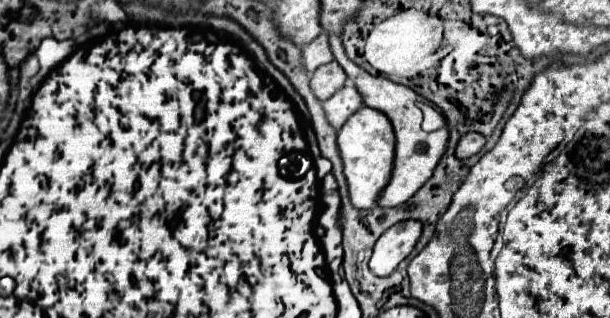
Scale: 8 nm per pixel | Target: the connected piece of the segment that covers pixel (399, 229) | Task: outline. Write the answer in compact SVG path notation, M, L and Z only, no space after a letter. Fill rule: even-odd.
M406 219L386 229L374 245L370 259L372 273L380 277L390 275L400 265L400 261L412 253L420 235L422 223L418 223L418 219Z

